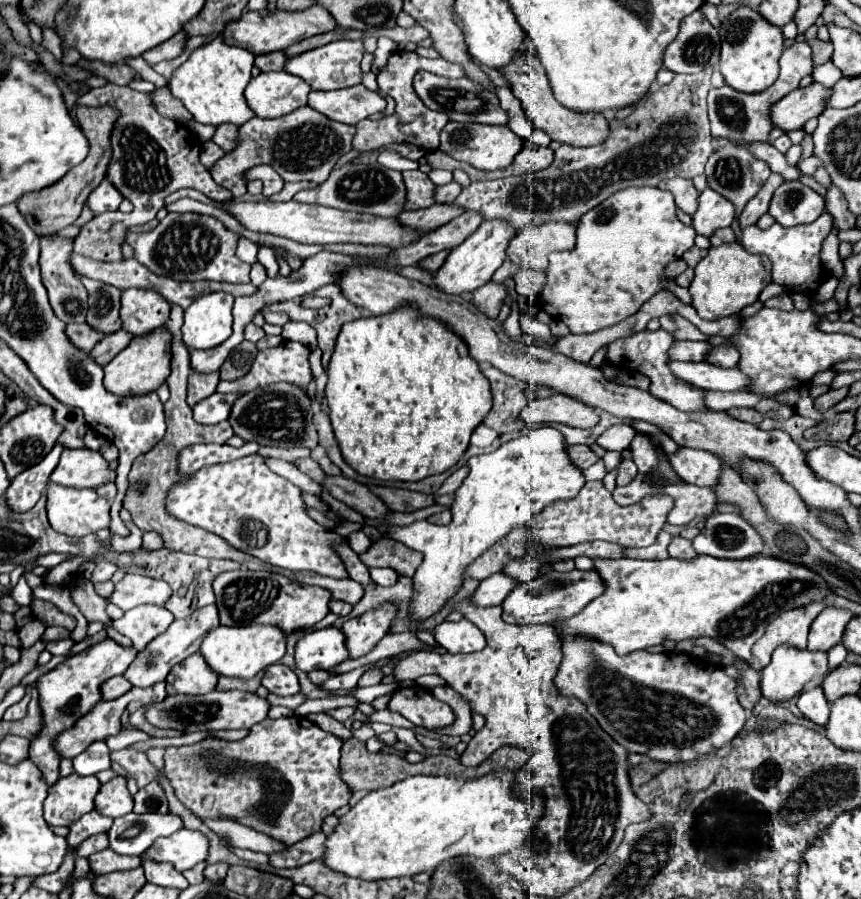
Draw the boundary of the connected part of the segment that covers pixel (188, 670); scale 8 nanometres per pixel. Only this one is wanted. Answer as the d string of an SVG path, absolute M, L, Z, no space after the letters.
M200 653L188 657L172 669L166 677L166 691L168 695L206 695L216 689L218 675L204 665L204 657Z

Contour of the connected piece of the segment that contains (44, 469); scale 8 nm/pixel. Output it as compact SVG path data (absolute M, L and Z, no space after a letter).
M60 443L54 445L54 449L36 465L32 465L30 469L26 469L24 473L20 473L18 477L12 479L8 491L6 491L6 499L12 511L28 511L36 505L36 501L40 499L42 491L48 485L48 477L50 473L56 469L60 453L64 451L64 447Z

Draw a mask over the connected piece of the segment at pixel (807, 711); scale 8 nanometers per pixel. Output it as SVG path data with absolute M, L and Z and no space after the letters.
M820 685L814 687L806 687L800 697L798 697L798 709L804 713L804 717L812 719L818 725L826 725L828 723L828 699L822 693Z

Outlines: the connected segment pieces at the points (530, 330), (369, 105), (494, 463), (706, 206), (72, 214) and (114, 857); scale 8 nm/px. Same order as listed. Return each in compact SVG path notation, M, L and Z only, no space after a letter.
M520 313L520 327L522 327L522 333L526 333L526 335L534 335L534 337L550 339L550 341L558 341L560 339L558 335L554 335L550 331L548 325L540 323L532 313Z
M362 83L338 91L310 91L308 105L328 119L348 125L356 125L358 121L386 109L384 97L366 89Z
M552 425L534 427L530 433L502 443L492 453L470 457L466 467L470 473L454 493L454 503L450 505L452 521L448 525L427 527L427 520L422 520L403 527L378 527L382 535L424 555L424 561L414 575L418 591L412 605L414 619L426 619L442 609L446 599L462 585L462 569L470 565L470 561L488 551L512 529L528 529L528 521L540 515L548 505L574 499L586 483L584 473L572 463L566 451L564 435Z
M704 189L700 193L698 211L692 215L692 227L698 235L712 237L714 231L728 227L734 219L734 205L726 201L720 193Z
M78 105L76 107L76 117L78 117L78 123L80 127L84 129L84 135L90 139L90 153L88 157L72 167L60 181L56 181L56 185L50 185L46 189L40 189L40 191L32 191L32 193L26 193L20 201L18 201L18 209L20 213L26 217L28 225L40 235L48 235L48 233L54 233L54 231L60 231L68 225L72 225L80 213L82 213L82 207L90 195L90 191L94 191L100 181L106 177L106 169L108 169L108 163L112 159L112 145L110 145L110 135L112 135L112 127L118 119L118 111L114 107L86 107L86 105Z
M104 849L100 853L90 855L90 871L94 871L96 875L104 875L104 873L112 873L112 871L126 871L126 869L136 869L142 865L140 857L128 857L128 855L120 855L112 849Z

